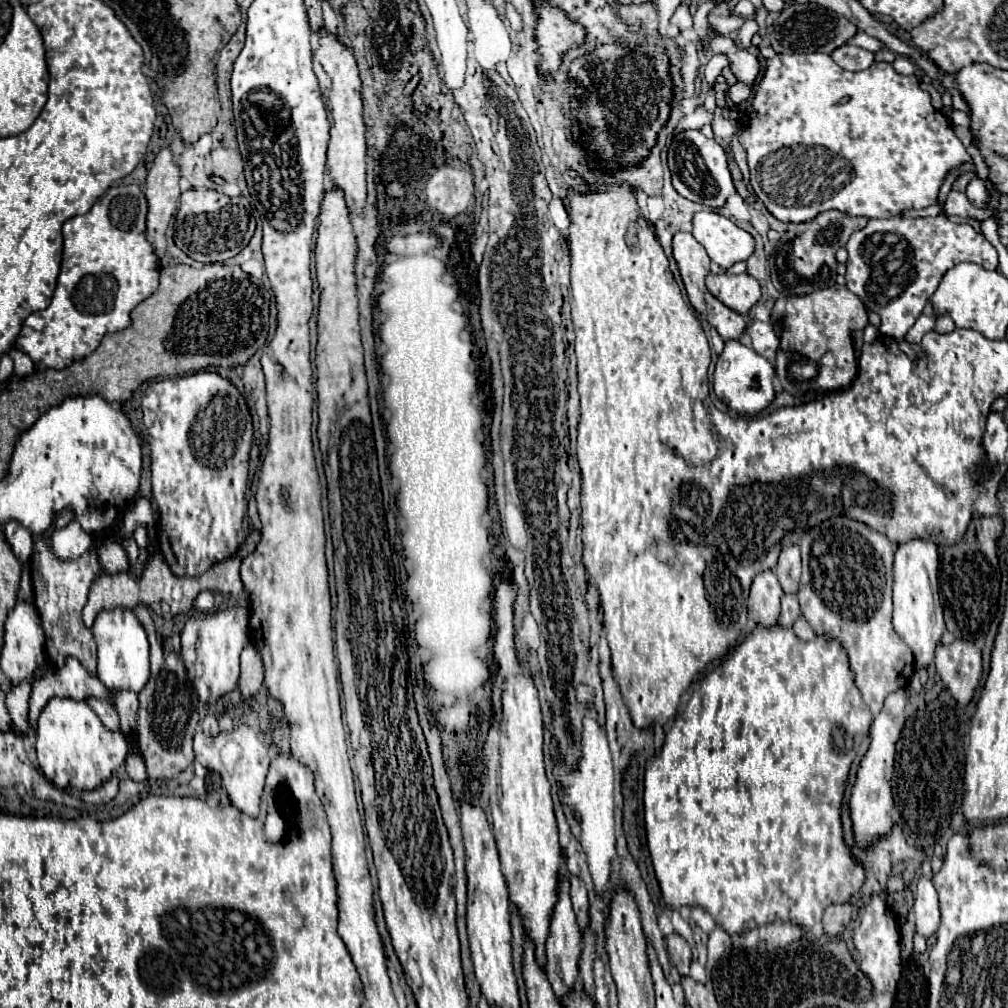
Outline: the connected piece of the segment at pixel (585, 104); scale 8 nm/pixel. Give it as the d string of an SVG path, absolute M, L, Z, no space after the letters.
M619 43L597 45L593 51L571 61L567 83L573 83L583 89L575 113L579 131L571 141L583 145L587 159L593 163L591 165L593 171L599 171L603 177L607 177L621 169L639 167L649 157L651 147L655 147L657 135L663 131L671 113L673 79L671 79L671 61L667 49L661 45L633 45L633 47Z

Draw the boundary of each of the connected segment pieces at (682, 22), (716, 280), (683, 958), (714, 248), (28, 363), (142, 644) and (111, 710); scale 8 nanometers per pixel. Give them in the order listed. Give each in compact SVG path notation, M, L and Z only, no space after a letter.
M679 5L677 11L675 11L673 17L671 17L671 23L675 23L679 29L689 29L689 27L693 27L693 17L691 17L691 13L689 13L689 7L687 7L687 5Z
M709 273L707 289L729 309L737 313L749 313L749 309L761 299L761 287L755 277L749 273L727 275L727 273Z
M673 933L673 935L667 935L667 951L669 951L669 957L675 965L675 969L679 971L681 977L689 975L689 965L691 965L691 949L687 945L687 941Z
M699 211L693 217L693 231L691 233L705 247L711 261L723 269L729 269L737 261L747 261L755 249L753 237L747 231L743 231L741 227L737 227L733 221L729 221L727 217L719 215L717 211Z
M11 347L7 355L9 355L9 357L13 359L13 363L15 363L15 375L27 377L29 373L33 373L33 361L31 361L31 357L29 357L27 353Z
M115 609L103 611L97 615L93 623L93 635L99 649L99 663L97 663L97 677L103 685L115 693L121 689L127 691L141 691L149 679L149 639L143 623L135 617L133 609Z
M89 697L87 703L93 707L93 711L97 713L97 717L101 719L101 723L109 729L109 731L119 731L119 715L115 711L115 707L107 701L99 701L95 697Z

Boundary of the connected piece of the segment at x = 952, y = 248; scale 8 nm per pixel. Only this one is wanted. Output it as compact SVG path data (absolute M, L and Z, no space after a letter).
M943 215L917 219L869 219L865 229L851 235L845 249L849 253L845 273L849 291L861 297L865 307L881 317L879 331L893 339L905 337L949 269L965 261L977 263L985 269L997 269L999 265L997 249L981 231L975 231L967 223L955 225Z

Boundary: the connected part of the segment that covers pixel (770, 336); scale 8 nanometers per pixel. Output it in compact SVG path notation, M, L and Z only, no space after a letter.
M753 319L747 329L745 329L745 335L751 339L751 347L761 355L765 357L767 361L775 361L775 353L777 353L777 335L773 333L773 327L769 323L763 323L763 321L757 321Z

